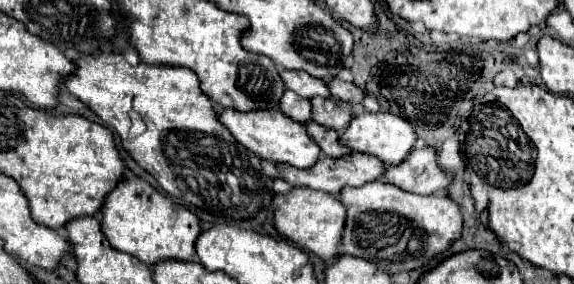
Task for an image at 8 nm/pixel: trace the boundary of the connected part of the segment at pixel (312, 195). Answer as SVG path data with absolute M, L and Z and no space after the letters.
M294 187L288 193L276 195L272 199L272 205L274 205L274 227L282 237L292 241L300 249L318 255L322 261L332 261L336 255L340 255L338 245L346 221L346 209L338 201L338 197L334 197L332 193Z

